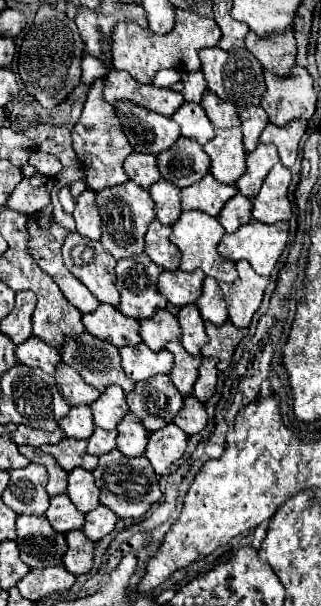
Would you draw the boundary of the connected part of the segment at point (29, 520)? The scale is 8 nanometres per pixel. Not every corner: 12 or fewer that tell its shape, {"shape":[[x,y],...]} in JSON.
{"shape":[[46,516],[16,520],[20,558],[30,568],[62,566],[66,538]]}

